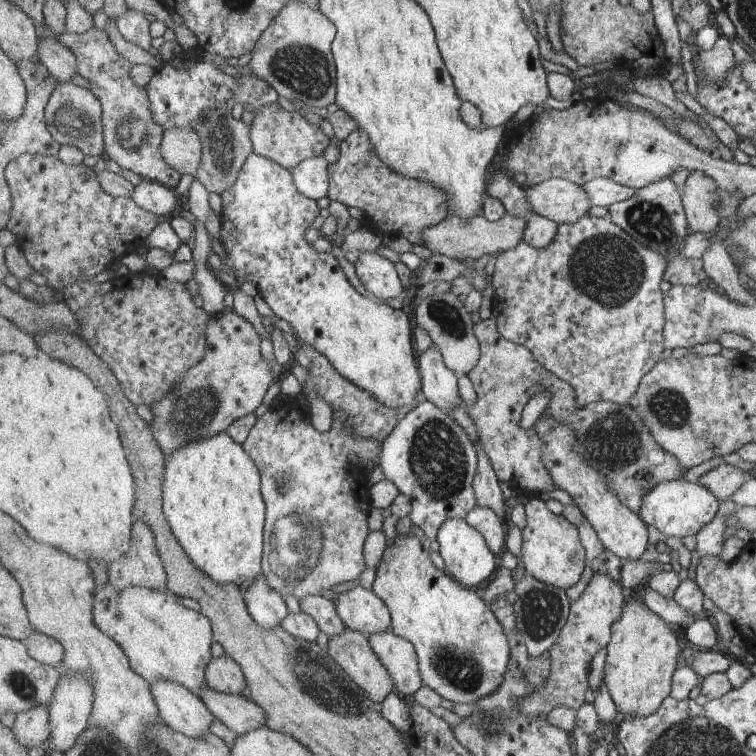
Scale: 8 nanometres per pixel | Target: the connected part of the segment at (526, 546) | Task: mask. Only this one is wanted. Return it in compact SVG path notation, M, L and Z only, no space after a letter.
M539 497L531 498L526 504L527 526L522 531L521 558L524 568L537 580L568 589L581 580L585 572L585 546L581 544L579 527L567 522L565 516L553 514L549 506Z

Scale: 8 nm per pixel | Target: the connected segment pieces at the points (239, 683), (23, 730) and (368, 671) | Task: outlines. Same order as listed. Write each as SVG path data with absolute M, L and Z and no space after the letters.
M226 652L211 660L206 671L206 682L221 692L248 695L243 668Z
M35 705L29 710L17 714L15 730L18 739L27 747L35 746L50 738L50 707Z
M347 627L343 636L335 636L328 640L328 654L345 670L349 678L352 678L361 689L367 691L371 702L382 704L397 690L389 670L383 666L383 662L379 660L371 647L370 640L363 633Z

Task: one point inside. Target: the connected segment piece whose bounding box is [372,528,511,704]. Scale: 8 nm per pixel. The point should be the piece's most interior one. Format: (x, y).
(463, 651)

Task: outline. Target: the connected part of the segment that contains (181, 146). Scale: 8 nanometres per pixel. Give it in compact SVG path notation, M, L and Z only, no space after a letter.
M171 128L165 132L162 152L167 164L178 169L180 173L195 176L201 164L203 144L194 129Z

